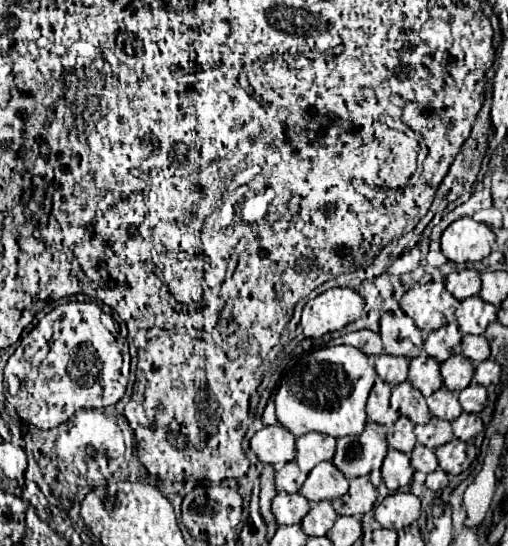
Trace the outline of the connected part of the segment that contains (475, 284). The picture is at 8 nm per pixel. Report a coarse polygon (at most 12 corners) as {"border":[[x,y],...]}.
{"border":[[462,268],[446,276],[456,300],[480,292],[480,274]]}

